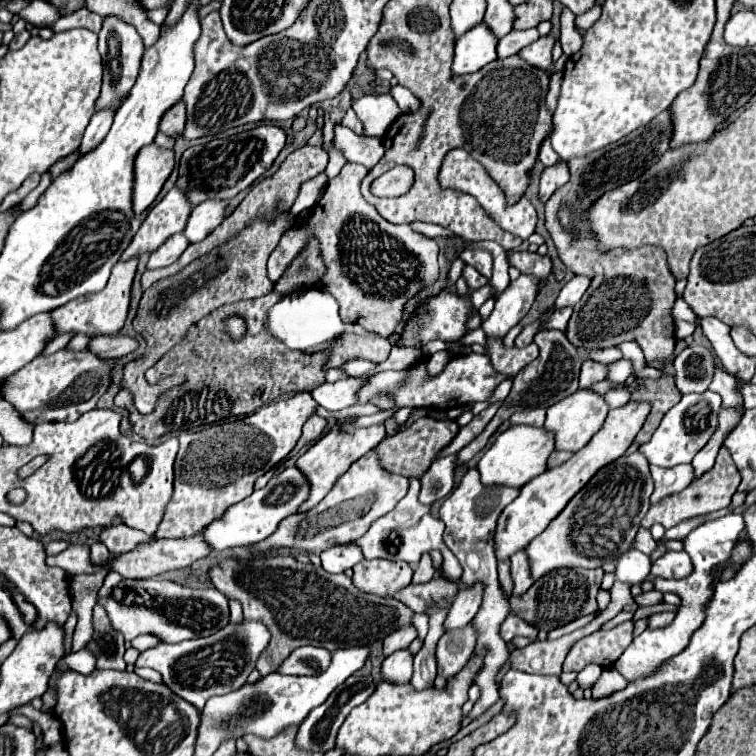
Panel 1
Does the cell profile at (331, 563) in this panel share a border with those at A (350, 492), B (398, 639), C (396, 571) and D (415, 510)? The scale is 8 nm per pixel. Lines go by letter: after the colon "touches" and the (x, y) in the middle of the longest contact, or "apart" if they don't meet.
A: touches (335, 545)
B: apart
C: touches (357, 563)
D: touches (360, 547)

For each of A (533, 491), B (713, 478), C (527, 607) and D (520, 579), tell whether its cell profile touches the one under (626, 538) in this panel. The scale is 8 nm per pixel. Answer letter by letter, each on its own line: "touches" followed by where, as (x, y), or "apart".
A: touches (572, 498)
B: touches (644, 516)
C: touches (568, 567)
D: touches (528, 564)

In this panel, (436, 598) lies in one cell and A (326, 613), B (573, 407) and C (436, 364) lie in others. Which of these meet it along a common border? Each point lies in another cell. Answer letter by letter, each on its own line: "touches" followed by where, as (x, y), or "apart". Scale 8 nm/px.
A: touches (405, 604)
B: apart
C: apart

